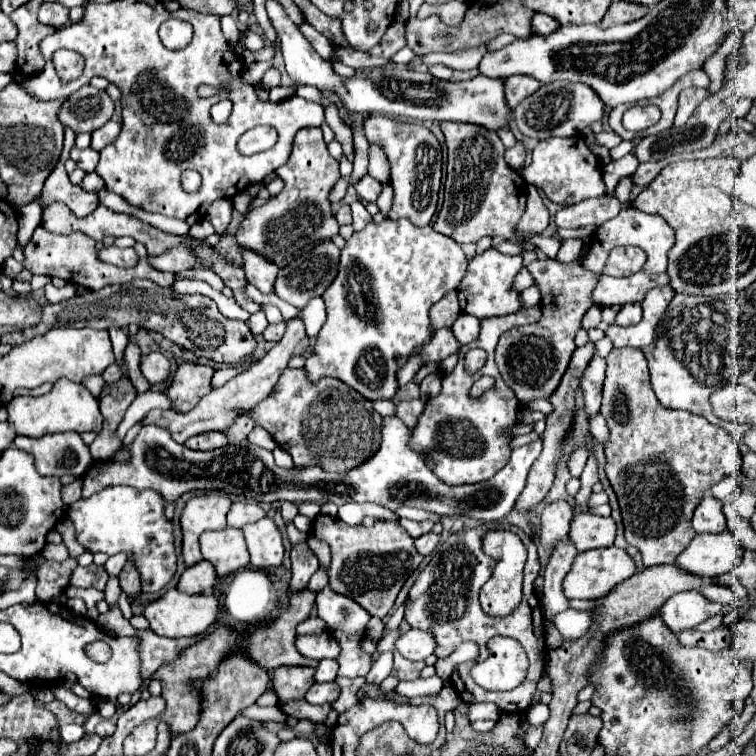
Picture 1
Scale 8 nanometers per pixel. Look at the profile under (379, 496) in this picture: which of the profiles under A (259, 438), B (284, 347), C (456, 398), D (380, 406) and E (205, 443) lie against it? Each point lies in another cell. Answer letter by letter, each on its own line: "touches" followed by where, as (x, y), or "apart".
A: touches (258, 445)
B: touches (167, 428)
C: touches (447, 483)
D: touches (389, 415)
E: touches (203, 450)

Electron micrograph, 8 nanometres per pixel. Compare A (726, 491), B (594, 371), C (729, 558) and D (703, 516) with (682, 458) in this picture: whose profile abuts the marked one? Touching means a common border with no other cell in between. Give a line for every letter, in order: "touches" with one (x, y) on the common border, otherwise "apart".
A: touches (722, 479)
B: touches (602, 384)
C: touches (685, 547)
D: touches (693, 513)

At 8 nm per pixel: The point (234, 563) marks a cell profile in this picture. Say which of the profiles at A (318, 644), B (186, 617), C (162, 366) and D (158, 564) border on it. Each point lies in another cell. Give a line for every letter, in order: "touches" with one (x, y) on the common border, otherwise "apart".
A: apart
B: apart
C: apart
D: apart

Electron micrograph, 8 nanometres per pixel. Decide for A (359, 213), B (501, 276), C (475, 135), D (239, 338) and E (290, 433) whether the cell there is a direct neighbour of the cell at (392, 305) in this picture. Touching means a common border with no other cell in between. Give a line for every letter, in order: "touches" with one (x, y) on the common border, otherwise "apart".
A: touches (363, 227)
B: touches (463, 276)
C: touches (445, 235)
D: apart
E: touches (338, 379)

